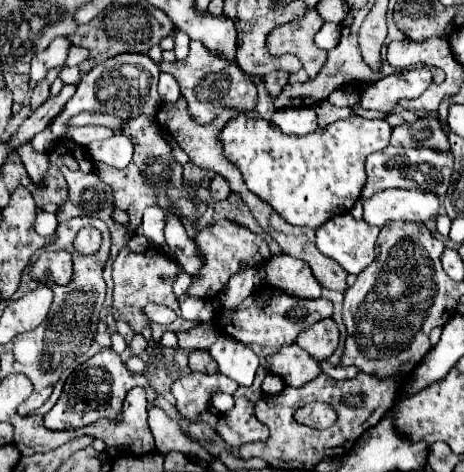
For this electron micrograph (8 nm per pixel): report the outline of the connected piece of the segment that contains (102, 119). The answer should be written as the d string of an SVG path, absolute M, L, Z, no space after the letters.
M84 112L74 116L68 126L106 126L106 128L114 128L114 130L122 130L124 128L124 120L118 120L112 114L104 114L104 112Z

